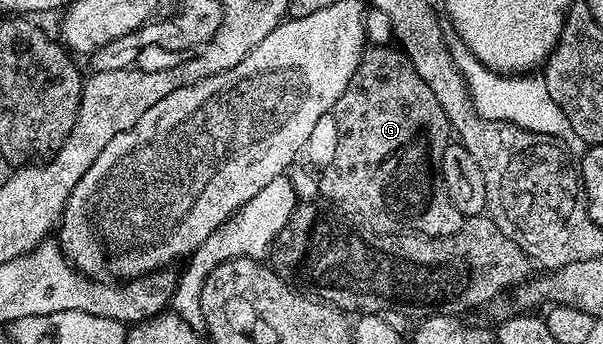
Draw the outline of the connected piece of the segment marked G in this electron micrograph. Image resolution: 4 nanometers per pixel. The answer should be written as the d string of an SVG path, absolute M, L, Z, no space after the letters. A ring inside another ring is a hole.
M368 47L363 53L363 61L357 66L353 78L349 78L349 86L345 86L345 94L341 94L341 98L337 98L333 109L333 117L335 116L335 153L331 156L331 165L319 176L319 190L322 199L327 199L324 201L335 206L342 206L344 209L352 208L352 210L347 210L358 214L370 227L384 234L452 236L465 223L465 218L457 210L457 206L453 206L453 198L449 198L449 190L443 181L443 159L448 144L452 143L453 129L445 110L441 110L441 102L437 102L437 94L433 94L433 90L429 90L429 86L423 81L421 74L417 74L417 70L411 59L408 58L407 53L398 47L395 47L396 49L391 47Z

